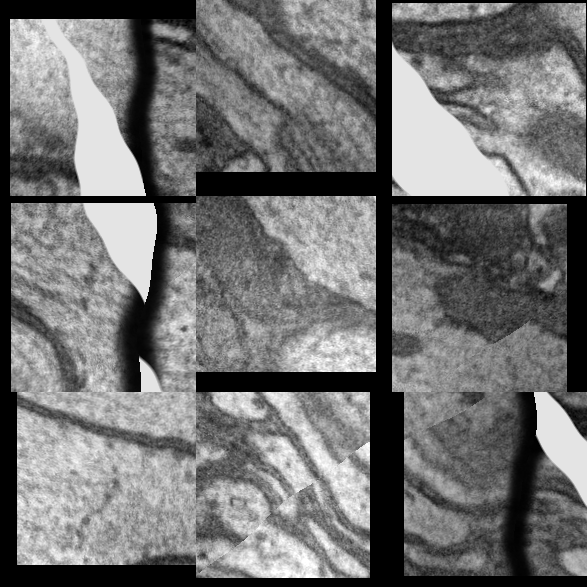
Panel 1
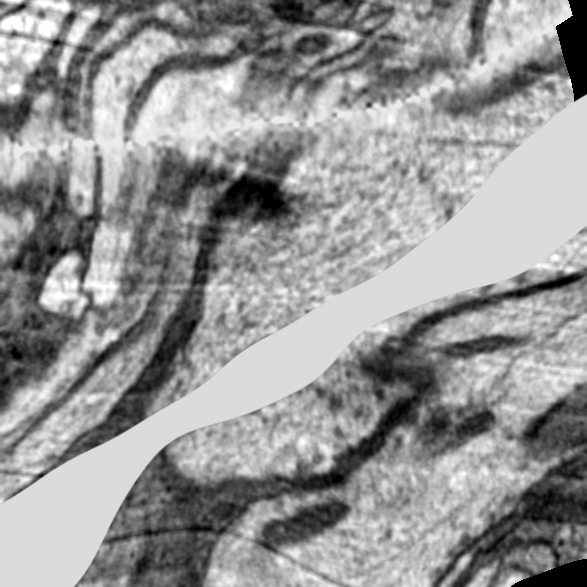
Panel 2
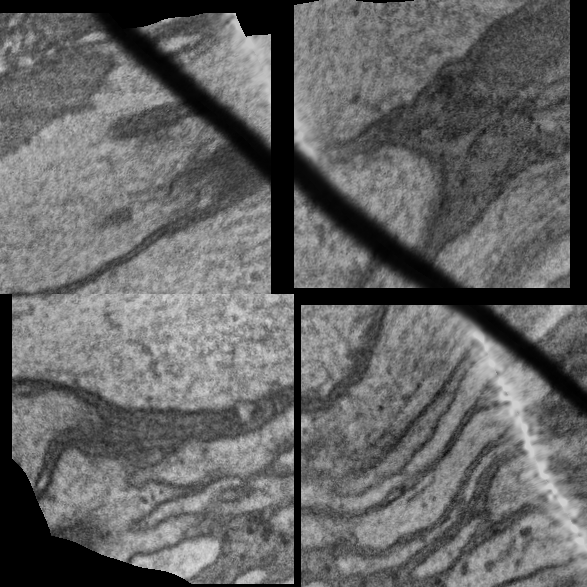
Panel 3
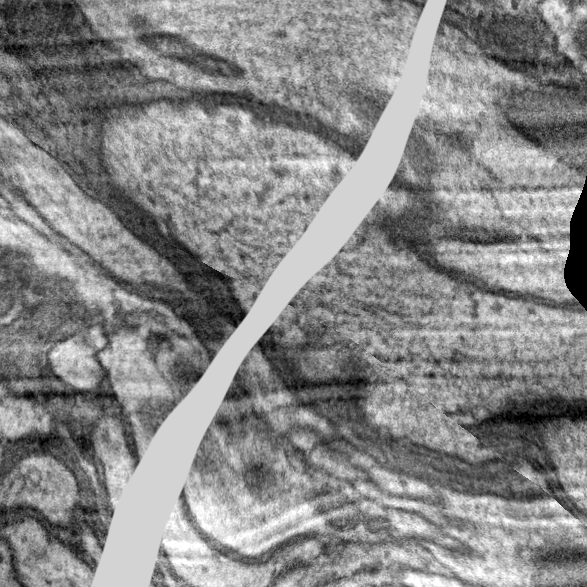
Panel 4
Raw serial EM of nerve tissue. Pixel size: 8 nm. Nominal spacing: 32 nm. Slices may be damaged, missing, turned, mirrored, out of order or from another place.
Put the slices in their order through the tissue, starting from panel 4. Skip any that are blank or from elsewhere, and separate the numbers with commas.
4, 2, 1, 3

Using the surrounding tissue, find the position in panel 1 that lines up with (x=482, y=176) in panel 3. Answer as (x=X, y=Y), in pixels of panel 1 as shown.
(x=226, y=361)

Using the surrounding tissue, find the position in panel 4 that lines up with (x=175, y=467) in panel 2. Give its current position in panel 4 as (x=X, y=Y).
(x=101, y=142)

